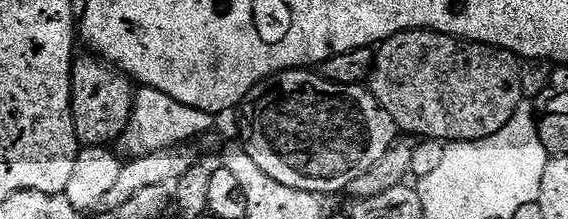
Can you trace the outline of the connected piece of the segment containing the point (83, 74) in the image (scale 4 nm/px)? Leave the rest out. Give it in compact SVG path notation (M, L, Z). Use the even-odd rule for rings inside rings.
M78 55L73 61L71 110L78 141L85 146L105 146L120 141L133 113L135 84L125 73L96 55Z

